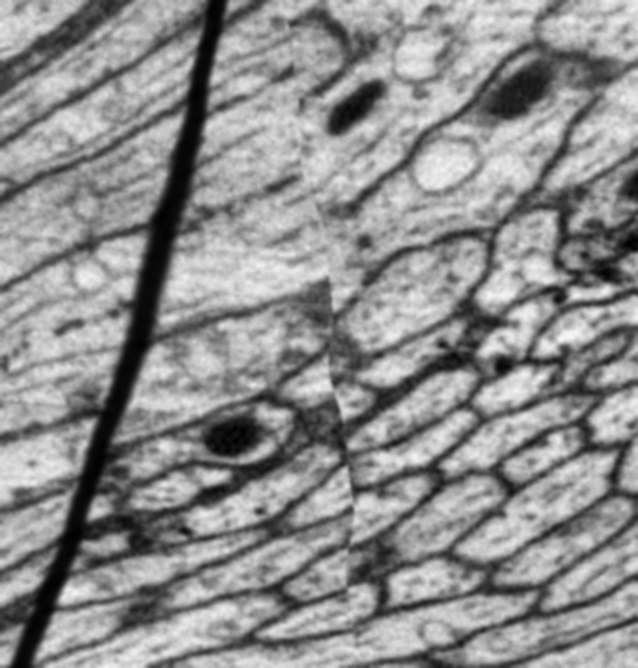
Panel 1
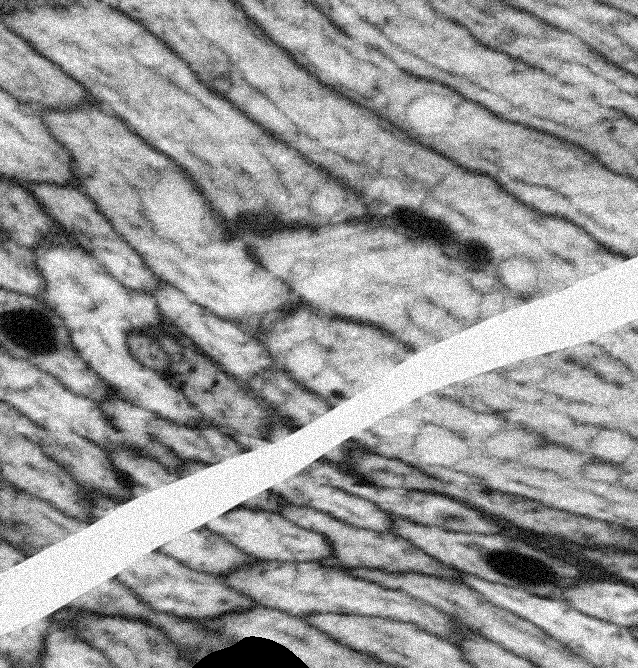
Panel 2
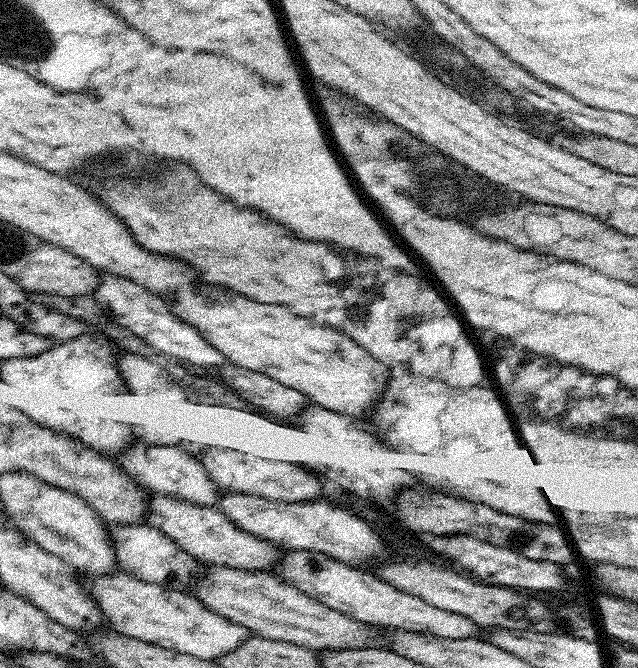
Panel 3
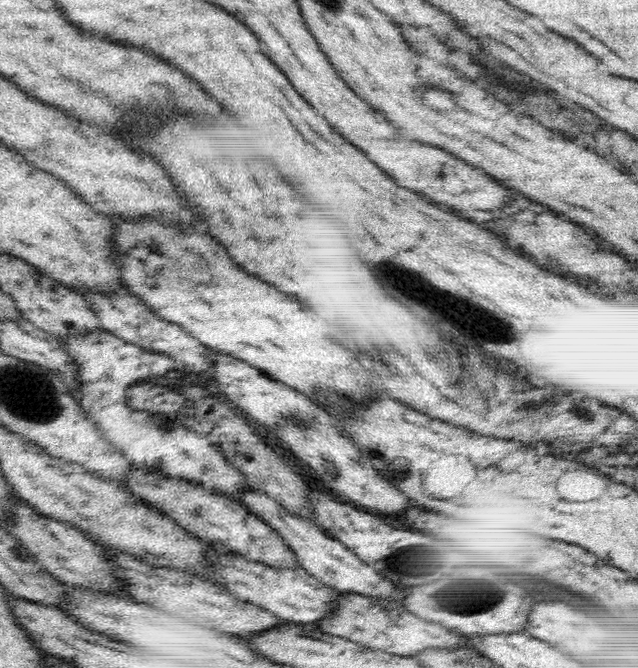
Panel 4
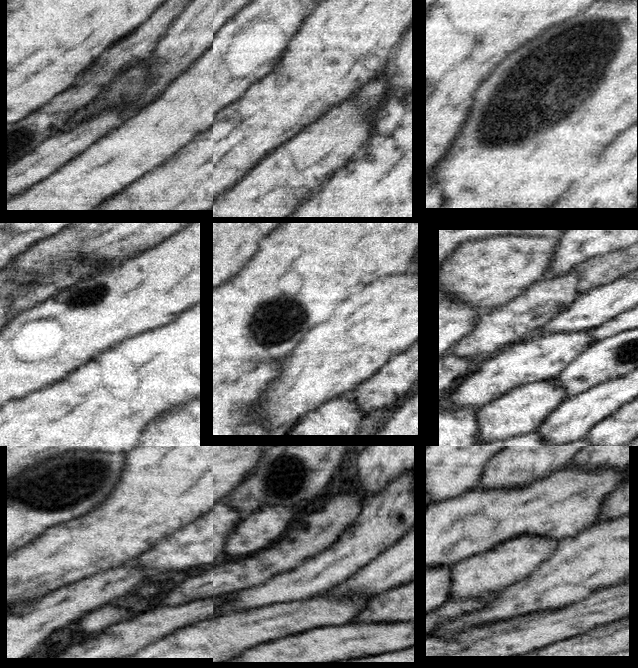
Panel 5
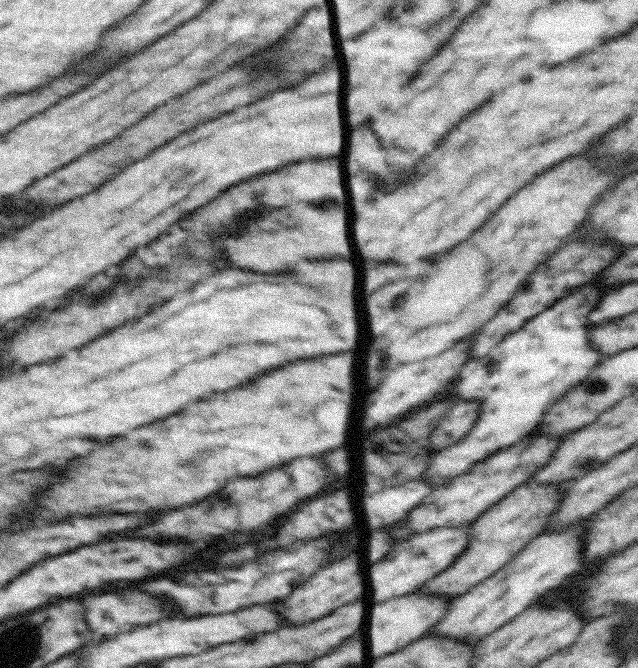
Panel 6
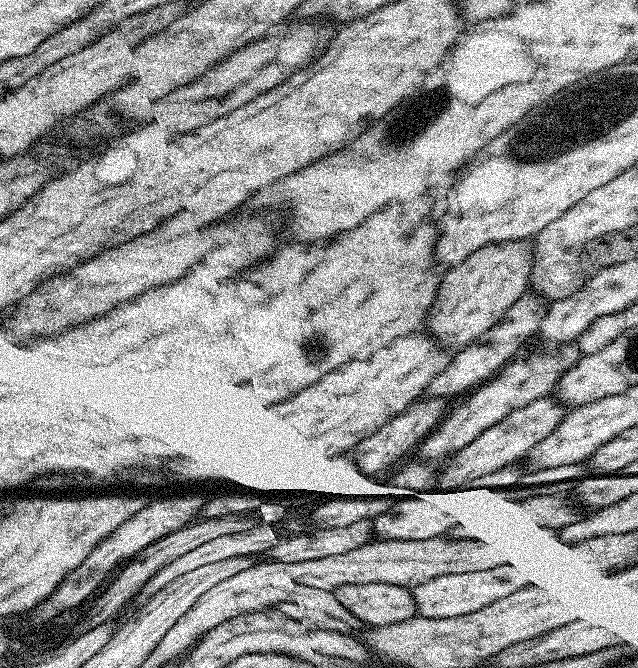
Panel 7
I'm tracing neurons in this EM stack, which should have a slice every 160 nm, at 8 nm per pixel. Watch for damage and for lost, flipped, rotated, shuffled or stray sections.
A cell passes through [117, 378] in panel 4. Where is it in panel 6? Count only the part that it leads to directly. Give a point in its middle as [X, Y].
[527, 371]

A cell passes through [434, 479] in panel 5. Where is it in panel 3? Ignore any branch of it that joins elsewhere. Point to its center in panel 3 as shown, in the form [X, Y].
[362, 595]

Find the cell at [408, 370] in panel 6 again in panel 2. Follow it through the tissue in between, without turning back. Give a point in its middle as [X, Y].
[242, 357]

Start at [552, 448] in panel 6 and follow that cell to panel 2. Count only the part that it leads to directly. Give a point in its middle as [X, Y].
[193, 442]

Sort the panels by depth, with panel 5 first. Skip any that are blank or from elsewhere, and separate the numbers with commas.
5, 7, 1, 3, 6, 2, 4

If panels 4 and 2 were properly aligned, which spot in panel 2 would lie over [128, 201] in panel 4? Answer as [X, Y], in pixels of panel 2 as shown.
[113, 137]

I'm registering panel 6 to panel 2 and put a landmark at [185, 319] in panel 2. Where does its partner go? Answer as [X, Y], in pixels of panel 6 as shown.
[399, 401]

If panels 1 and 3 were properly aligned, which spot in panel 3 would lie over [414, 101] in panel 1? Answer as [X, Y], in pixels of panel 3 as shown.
[198, 121]

